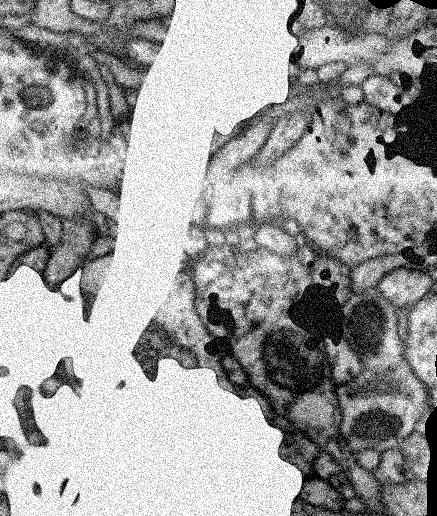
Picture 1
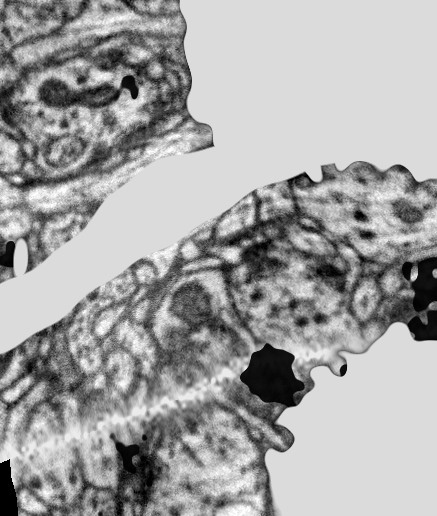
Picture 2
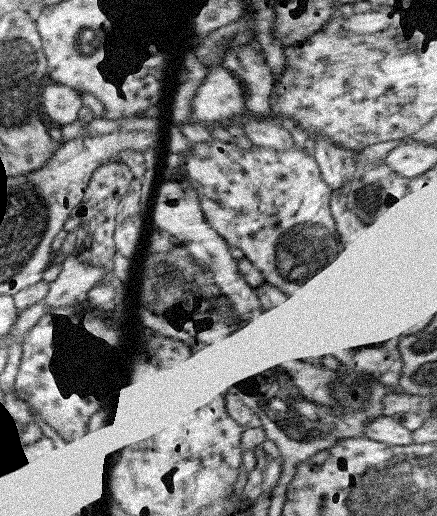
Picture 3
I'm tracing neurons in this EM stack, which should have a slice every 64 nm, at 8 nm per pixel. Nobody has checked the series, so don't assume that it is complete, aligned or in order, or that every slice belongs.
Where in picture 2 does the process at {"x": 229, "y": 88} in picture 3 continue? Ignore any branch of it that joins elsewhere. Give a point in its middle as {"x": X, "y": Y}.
{"x": 239, "y": 217}

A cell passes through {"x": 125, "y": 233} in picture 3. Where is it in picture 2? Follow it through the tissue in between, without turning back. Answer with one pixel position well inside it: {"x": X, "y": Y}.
{"x": 134, "y": 337}

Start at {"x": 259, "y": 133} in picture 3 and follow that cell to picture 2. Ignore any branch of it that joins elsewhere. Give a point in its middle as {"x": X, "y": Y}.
{"x": 306, "y": 241}

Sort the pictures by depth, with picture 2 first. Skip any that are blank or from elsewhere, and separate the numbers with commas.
2, 1, 3

